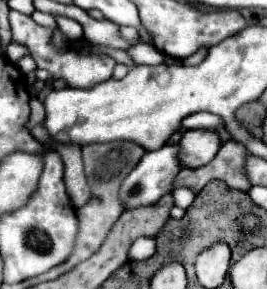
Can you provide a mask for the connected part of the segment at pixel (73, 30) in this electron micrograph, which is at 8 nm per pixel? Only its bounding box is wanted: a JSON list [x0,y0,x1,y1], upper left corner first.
[54,16,82,40]

